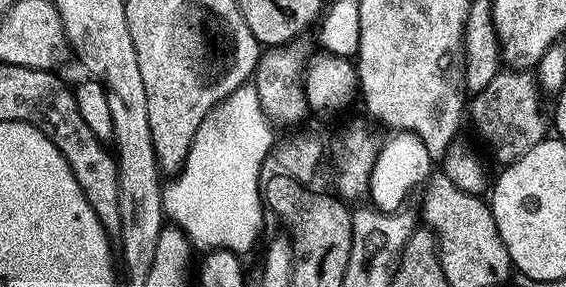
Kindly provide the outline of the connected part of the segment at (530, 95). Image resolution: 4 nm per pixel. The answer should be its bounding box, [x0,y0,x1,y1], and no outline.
[468,69,548,164]

